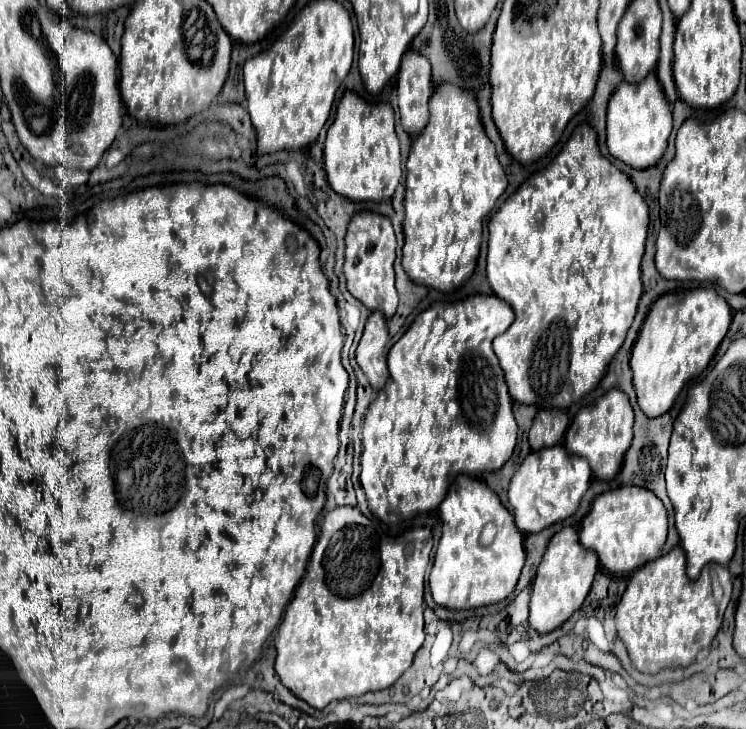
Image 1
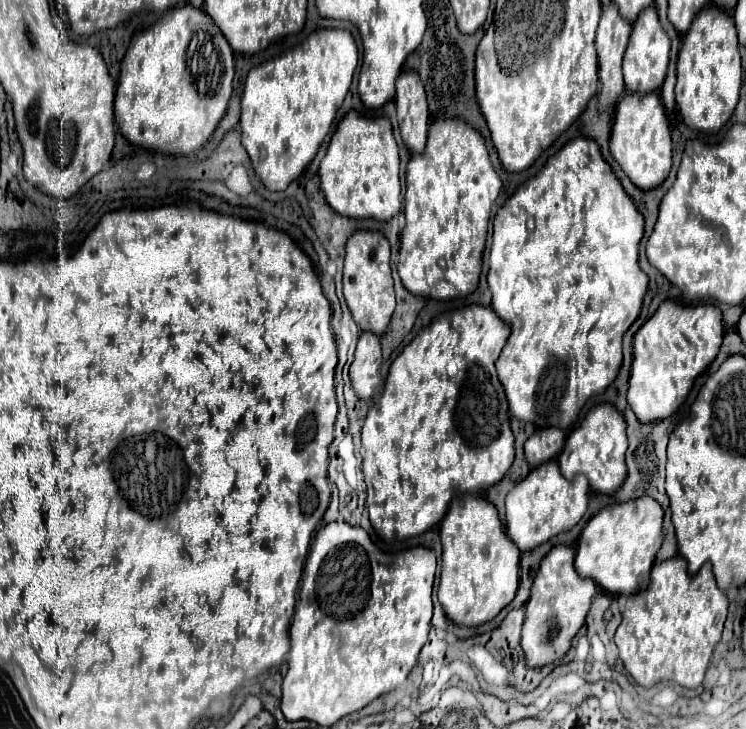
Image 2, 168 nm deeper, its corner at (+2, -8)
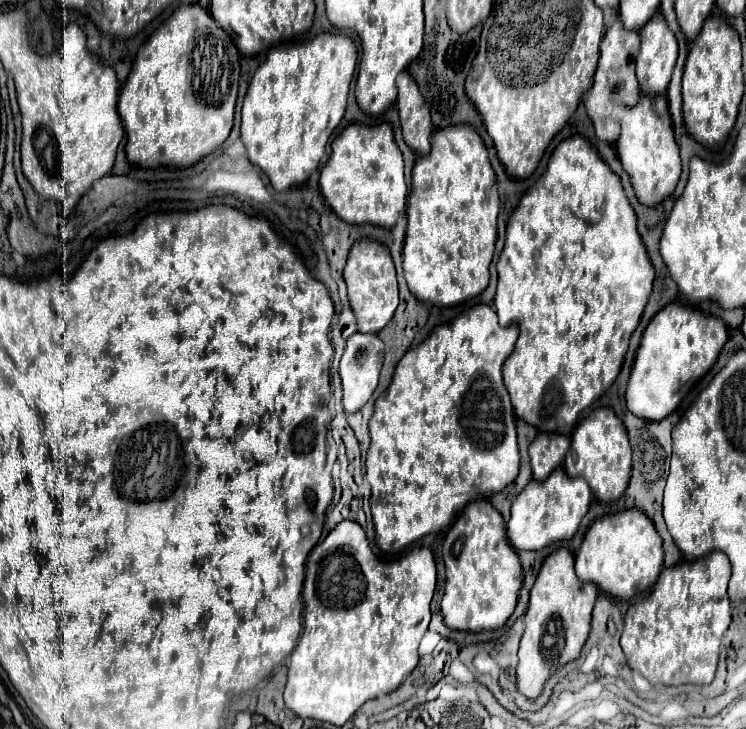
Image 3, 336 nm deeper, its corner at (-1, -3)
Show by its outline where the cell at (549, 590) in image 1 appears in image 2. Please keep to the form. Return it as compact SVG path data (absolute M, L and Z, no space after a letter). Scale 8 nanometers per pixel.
M555 545L541 561L539 571L533 579L531 597L525 607L525 623L521 637L521 651L529 667L547 665L567 653L571 639L583 627L591 601L597 593L593 579L583 579L575 571L575 551L569 545Z

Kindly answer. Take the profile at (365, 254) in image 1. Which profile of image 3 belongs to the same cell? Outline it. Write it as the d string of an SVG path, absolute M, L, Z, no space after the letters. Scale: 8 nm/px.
M368 238L358 240L350 250L350 256L344 268L344 280L348 284L348 300L356 316L358 330L368 334L380 332L388 324L388 320L394 316L398 306L398 282L396 282L394 262L388 248L376 240L368 240Z

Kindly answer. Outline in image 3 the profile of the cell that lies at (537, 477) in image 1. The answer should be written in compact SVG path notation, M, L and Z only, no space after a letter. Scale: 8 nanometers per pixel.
M554 470L548 480L536 482L532 480L514 500L512 516L506 526L506 538L514 550L542 550L544 546L560 540L570 540L582 518L586 516L592 504L592 490L584 482L584 478L568 478L564 470Z

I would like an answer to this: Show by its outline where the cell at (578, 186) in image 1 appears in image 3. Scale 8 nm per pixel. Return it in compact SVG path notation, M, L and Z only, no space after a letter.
M570 136L562 140L556 150L552 152L548 166L544 174L536 180L536 184L522 196L518 208L508 220L506 228L506 246L500 254L498 260L498 292L494 298L494 310L498 314L498 322L502 326L516 324L518 326L518 340L514 352L506 358L504 362L504 386L510 394L514 412L520 420L532 424L534 428L542 432L556 432L556 434L572 434L574 426L578 424L580 414L596 400L600 398L616 380L624 354L628 350L628 342L632 338L632 332L636 330L640 316L644 312L644 306L650 298L652 292L652 282L654 282L654 266L646 254L646 248L642 244L642 238L636 230L636 214L624 194L624 188L620 184L620 178L608 168L608 164L598 156L596 148L584 138L584 136Z

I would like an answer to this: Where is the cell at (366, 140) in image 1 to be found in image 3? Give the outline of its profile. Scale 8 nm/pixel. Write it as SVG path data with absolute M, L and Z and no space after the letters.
M388 122L378 126L360 126L360 124L346 126L340 132L340 136L332 142L332 154L328 162L322 166L318 182L322 182L320 190L328 206L336 212L338 218L342 218L348 224L372 224L390 230L394 228L396 220L406 212L408 188L404 180L404 158L394 142L394 132Z

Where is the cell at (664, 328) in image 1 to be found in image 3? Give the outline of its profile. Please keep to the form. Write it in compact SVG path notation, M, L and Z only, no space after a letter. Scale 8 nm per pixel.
M678 302L664 306L648 324L636 352L636 362L632 366L626 390L626 400L632 414L650 422L670 416L688 390L712 370L726 340L728 328L722 320Z

